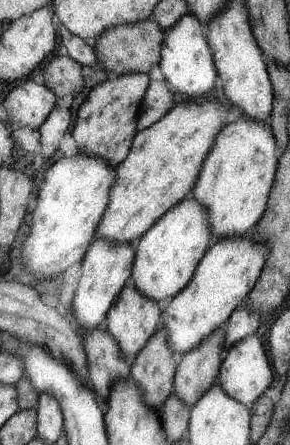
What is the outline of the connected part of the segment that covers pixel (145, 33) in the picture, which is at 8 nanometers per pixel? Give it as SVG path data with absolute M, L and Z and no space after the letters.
M148 18L134 24L118 25L106 29L92 43L97 54L97 61L104 64L105 70L111 76L120 76L130 73L149 73L154 64L159 64L160 48L162 48L164 38L162 28Z

